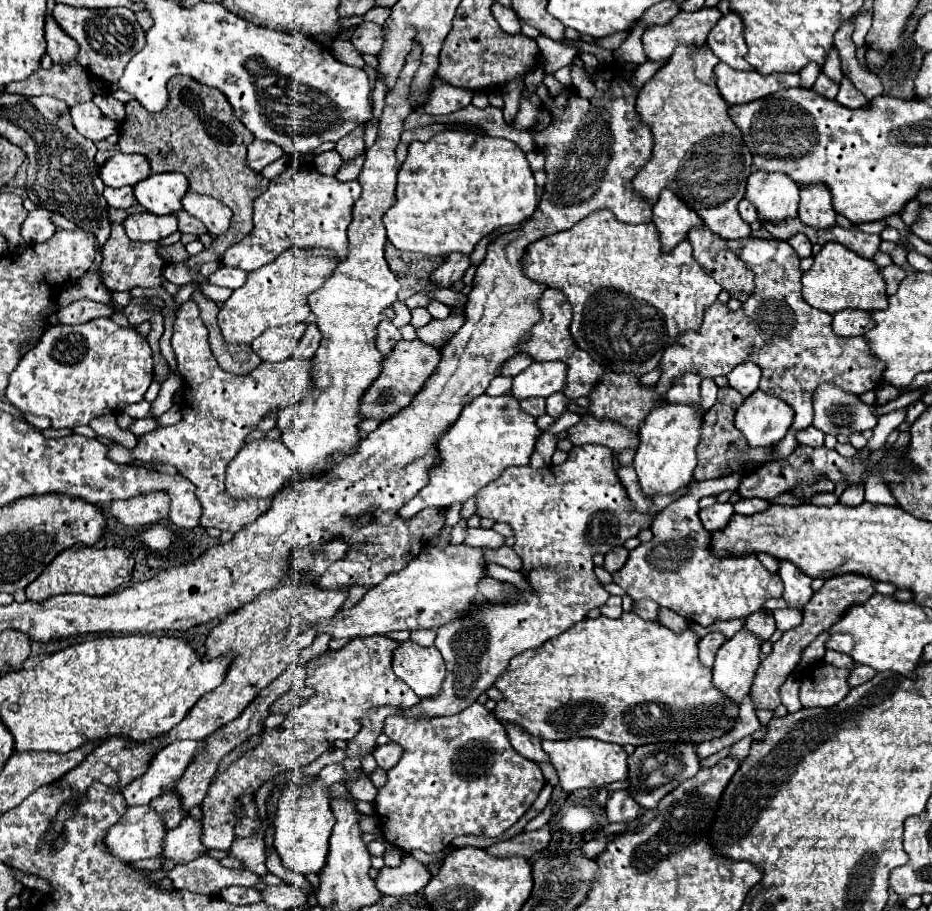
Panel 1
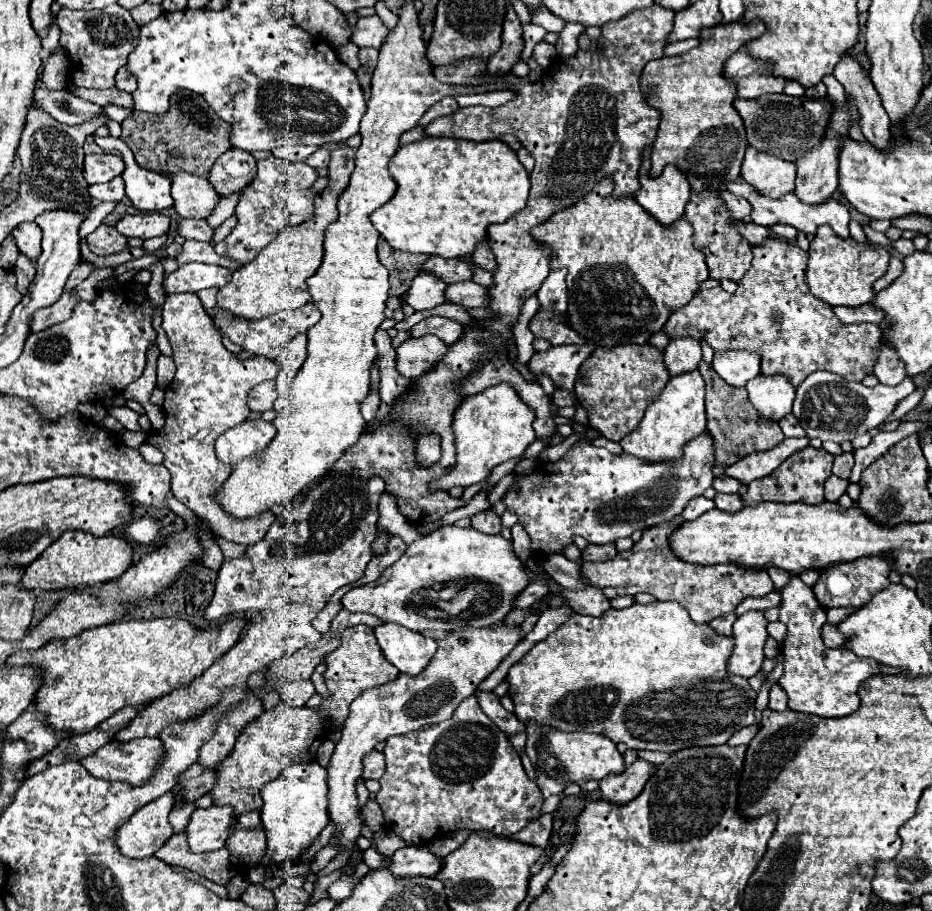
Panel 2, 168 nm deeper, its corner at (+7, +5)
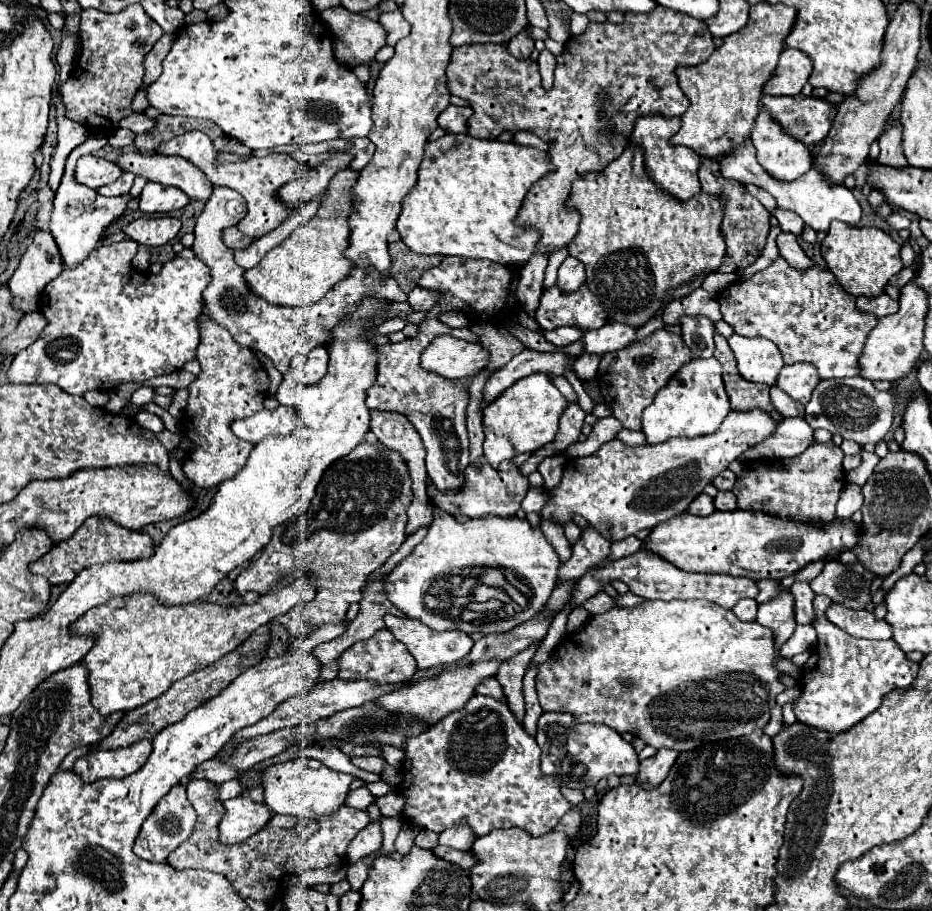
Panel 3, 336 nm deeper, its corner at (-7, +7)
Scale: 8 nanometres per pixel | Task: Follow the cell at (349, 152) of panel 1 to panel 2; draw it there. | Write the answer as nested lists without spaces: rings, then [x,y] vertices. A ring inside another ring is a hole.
[[[344,145],[332,151],[332,159],[328,165],[330,183],[316,199],[316,217],[312,217],[300,225],[282,229],[278,233],[278,237],[256,255],[254,261],[236,269],[232,273],[230,283],[226,283],[224,287],[218,289],[218,305],[222,309],[226,309],[238,317],[244,317],[244,319],[262,319],[262,317],[268,317],[282,309],[298,309],[310,301],[306,279],[312,277],[322,263],[324,231],[338,217],[336,201],[338,201],[340,193],[348,187],[350,175],[354,171],[354,153],[356,153],[356,149],[350,149]]]

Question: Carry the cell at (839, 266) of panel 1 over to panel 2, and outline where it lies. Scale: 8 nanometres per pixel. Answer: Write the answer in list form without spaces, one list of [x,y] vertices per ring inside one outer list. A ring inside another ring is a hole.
[[[822,225],[816,231],[814,239],[810,241],[808,255],[810,259],[806,269],[806,283],[818,299],[830,303],[832,307],[860,307],[864,303],[870,303],[874,297],[872,285],[886,273],[890,259],[888,249],[872,243],[856,243],[854,239],[842,239],[828,225]]]

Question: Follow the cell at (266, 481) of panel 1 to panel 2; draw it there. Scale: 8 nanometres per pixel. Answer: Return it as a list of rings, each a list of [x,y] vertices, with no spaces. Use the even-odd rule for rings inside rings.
[[[246,419],[216,439],[216,455],[222,463],[236,465],[240,459],[266,449],[266,445],[274,439],[274,433],[274,423],[262,419]]]

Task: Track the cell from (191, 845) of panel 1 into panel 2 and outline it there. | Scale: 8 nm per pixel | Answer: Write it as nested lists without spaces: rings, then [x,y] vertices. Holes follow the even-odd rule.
[[[212,805],[208,809],[196,809],[186,825],[190,849],[194,853],[222,849],[234,825],[236,817],[230,805]]]

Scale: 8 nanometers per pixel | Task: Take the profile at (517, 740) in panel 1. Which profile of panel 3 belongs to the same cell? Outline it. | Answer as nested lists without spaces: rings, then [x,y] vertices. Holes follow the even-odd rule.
[[[488,679],[486,683],[480,683],[476,693],[480,693],[480,695],[488,695],[488,697],[494,697],[494,699],[498,699],[498,701],[504,699],[502,687],[500,687],[500,683],[498,683],[496,679]]]

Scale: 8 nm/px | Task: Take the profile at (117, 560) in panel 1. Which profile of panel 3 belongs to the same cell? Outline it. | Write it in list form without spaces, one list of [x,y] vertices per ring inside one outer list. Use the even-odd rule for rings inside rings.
[[[88,517],[82,527],[66,541],[54,545],[40,561],[30,565],[30,571],[34,575],[42,575],[50,581],[50,585],[68,585],[70,581],[76,579],[76,575],[92,567],[96,563],[132,563],[138,559],[146,559],[154,553],[154,545],[150,535],[142,531],[132,531],[132,529],[122,529],[120,525],[112,523],[110,519],[104,517]]]

